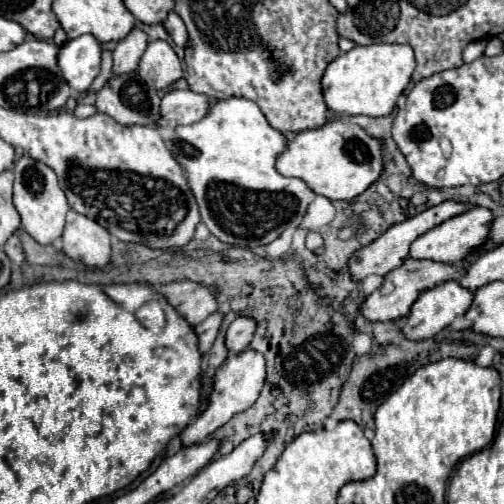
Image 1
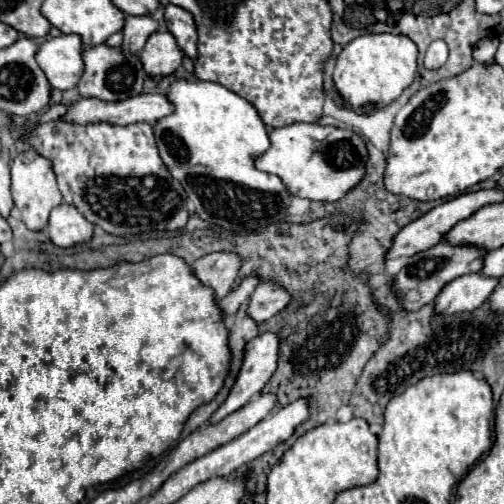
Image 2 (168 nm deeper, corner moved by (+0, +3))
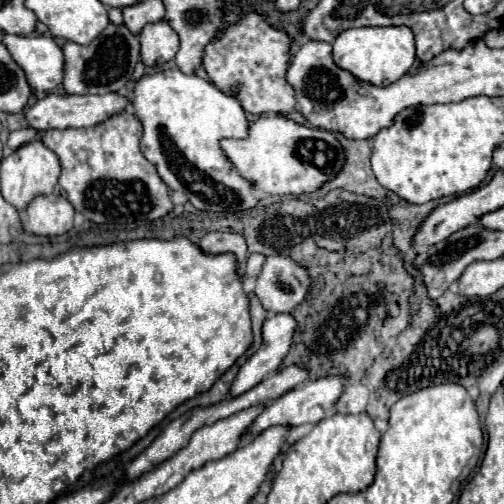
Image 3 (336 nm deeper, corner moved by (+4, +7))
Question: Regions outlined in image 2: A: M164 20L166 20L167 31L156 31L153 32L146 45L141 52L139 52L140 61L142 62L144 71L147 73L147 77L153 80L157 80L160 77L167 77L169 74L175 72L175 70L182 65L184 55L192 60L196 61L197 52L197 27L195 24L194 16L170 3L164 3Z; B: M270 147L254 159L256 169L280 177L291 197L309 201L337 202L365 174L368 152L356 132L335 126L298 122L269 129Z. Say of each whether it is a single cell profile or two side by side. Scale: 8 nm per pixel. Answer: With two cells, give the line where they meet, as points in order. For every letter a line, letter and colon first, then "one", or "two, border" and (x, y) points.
A: two, border (167, 31), (175, 39), (184, 54)
B: one

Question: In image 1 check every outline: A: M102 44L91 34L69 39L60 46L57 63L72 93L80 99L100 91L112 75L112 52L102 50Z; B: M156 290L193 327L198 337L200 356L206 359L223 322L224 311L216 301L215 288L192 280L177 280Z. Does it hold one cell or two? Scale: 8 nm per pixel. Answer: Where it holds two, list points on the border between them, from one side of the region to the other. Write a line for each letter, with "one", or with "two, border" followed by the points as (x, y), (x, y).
A: two, border (103, 51), (100, 56), (99, 72), (93, 78), (89, 87), (77, 95)
B: two, border (220, 310), (212, 312), (193, 328)

